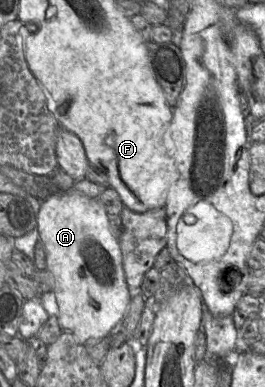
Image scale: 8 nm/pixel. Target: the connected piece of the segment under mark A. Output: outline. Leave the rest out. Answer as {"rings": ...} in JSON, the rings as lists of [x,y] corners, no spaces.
{"rings":[[[70,190],[63,193],[56,193],[42,201],[37,217],[37,230],[39,240],[43,243],[46,254],[46,269],[51,273],[54,279],[54,288],[52,290],[52,301],[54,302],[56,309],[56,316],[63,332],[72,333],[76,339],[83,343],[93,343],[101,338],[107,337],[111,330],[123,319],[129,302],[130,292],[126,283],[124,268],[122,264],[122,253],[118,239],[115,238],[110,230],[109,215],[105,211],[102,203],[97,198],[90,198],[85,194]]]}

